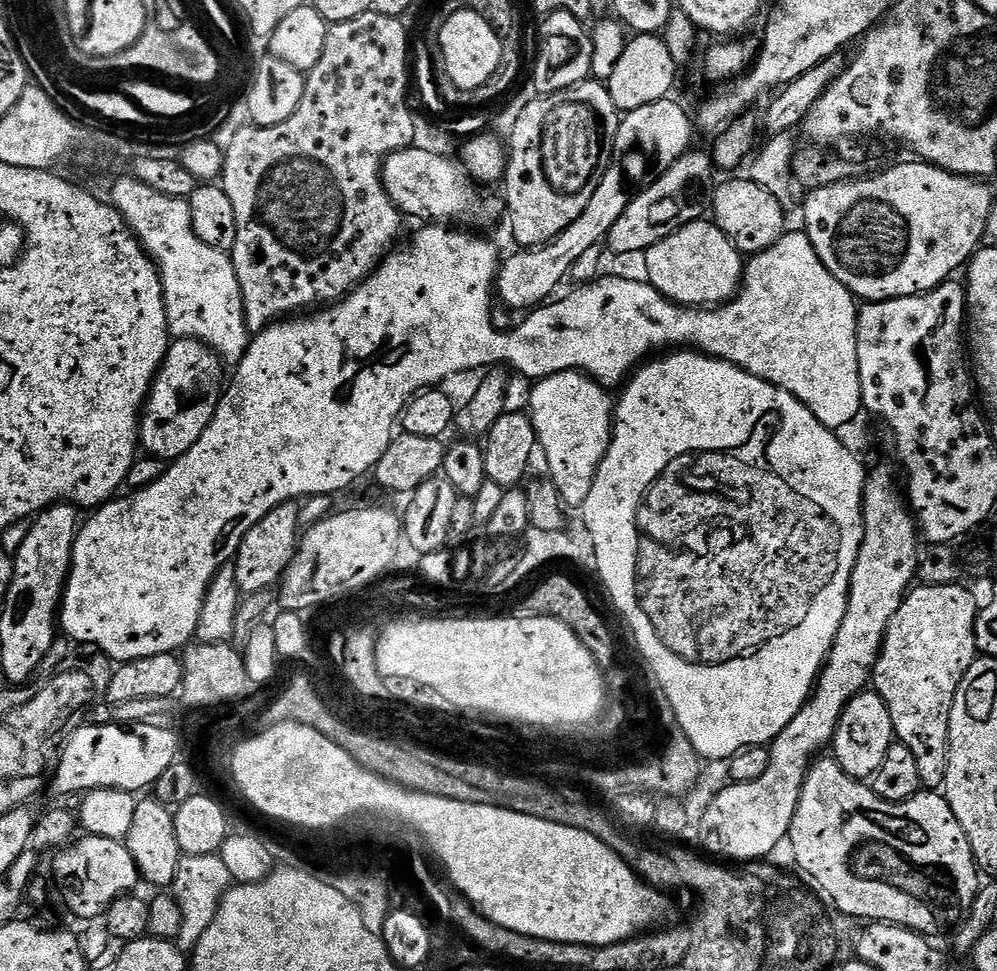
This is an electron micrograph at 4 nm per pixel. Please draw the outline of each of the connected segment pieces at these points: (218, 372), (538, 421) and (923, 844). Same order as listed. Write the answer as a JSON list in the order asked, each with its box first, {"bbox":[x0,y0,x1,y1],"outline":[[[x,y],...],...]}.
[{"bbox":[139,339,226,462],"outline":[[[173,339],[140,417],[139,447],[165,462],[185,456],[214,418],[226,384],[224,371],[220,357],[202,342]]]},{"bbox":[527,370,614,509],"outline":[[[583,370],[559,372],[546,376],[543,380],[531,385],[527,411],[532,417],[532,425],[536,431],[539,451],[544,451],[544,460],[548,463],[547,475],[558,490],[560,502],[565,509],[583,509],[586,498],[590,498],[590,486],[594,486],[594,478],[598,474],[598,466],[606,458],[608,447],[612,441],[614,427],[614,400],[608,397],[609,389],[593,380]]]},{"bbox":[786,758,981,938],"outline":[[[828,758],[828,760],[817,759],[812,767],[808,769],[808,776],[804,780],[802,794],[798,802],[798,810],[794,810],[794,818],[786,840],[789,845],[792,843],[792,856],[796,859],[797,866],[812,879],[813,885],[811,884],[811,887],[819,890],[823,899],[833,909],[836,907],[838,911],[845,912],[848,916],[857,916],[858,919],[864,920],[863,922],[897,924],[898,927],[909,928],[912,932],[920,933],[921,936],[936,938],[939,932],[944,932],[947,928],[949,930],[955,929],[963,921],[964,917],[972,909],[977,892],[981,891],[981,873],[978,871],[978,865],[972,853],[970,842],[966,838],[958,818],[954,818],[954,810],[950,810],[948,801],[944,799],[939,791],[922,790],[918,795],[912,796],[900,804],[886,802],[867,783],[857,782],[853,776],[848,776],[846,770],[842,770],[842,766],[834,758]]]}]

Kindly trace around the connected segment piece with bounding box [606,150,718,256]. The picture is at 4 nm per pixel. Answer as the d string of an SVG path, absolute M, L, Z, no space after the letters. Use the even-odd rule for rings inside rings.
M693 150L678 158L674 166L670 166L661 176L656 177L642 192L633 196L630 206L622 213L622 218L610 226L610 234L606 241L616 256L632 256L643 254L650 246L662 242L662 238L670 238L682 226L703 220L709 215L714 189L718 180L712 177L714 165L707 151Z

